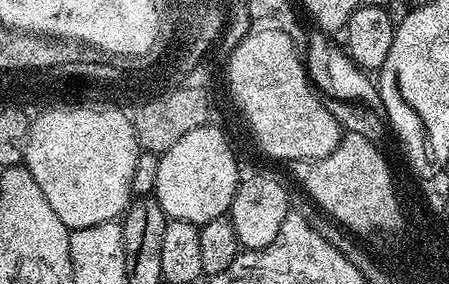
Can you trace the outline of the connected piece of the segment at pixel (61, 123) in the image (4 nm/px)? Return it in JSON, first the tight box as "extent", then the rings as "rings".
{"extent":[22,106,141,230],"rings":[[[53,106],[42,118],[31,121],[22,163],[30,170],[34,182],[42,186],[42,194],[46,194],[46,202],[50,202],[54,214],[62,218],[66,227],[75,230],[116,220],[123,213],[133,199],[134,166],[141,151],[135,128],[129,128],[128,124],[122,126],[122,118],[113,112],[93,112],[89,108],[73,111]]]}

